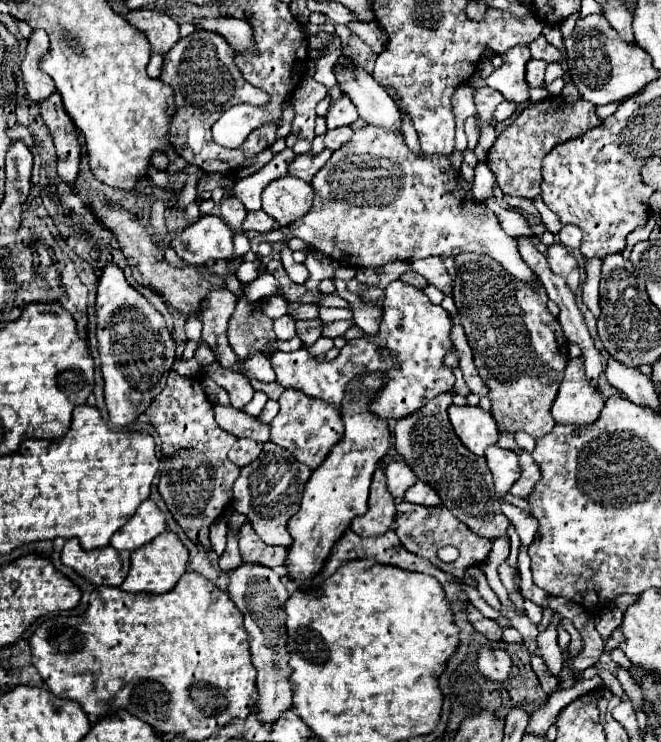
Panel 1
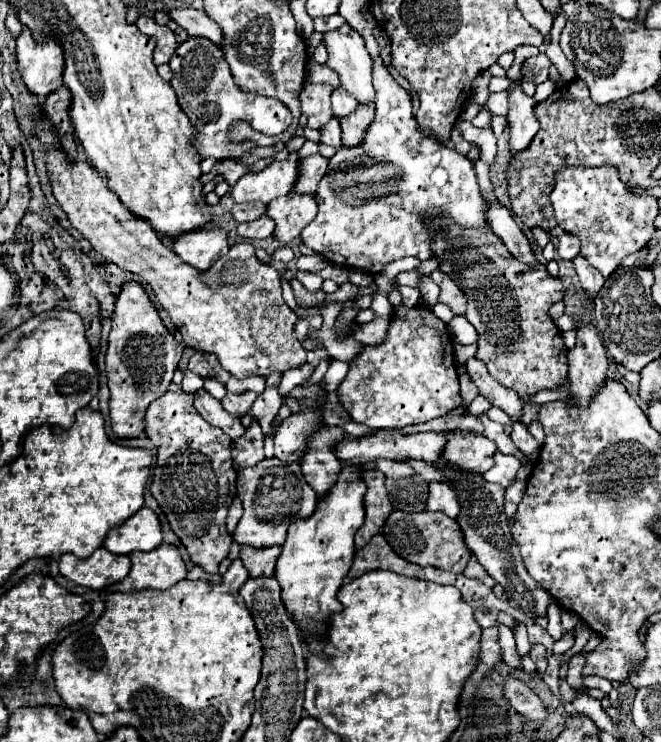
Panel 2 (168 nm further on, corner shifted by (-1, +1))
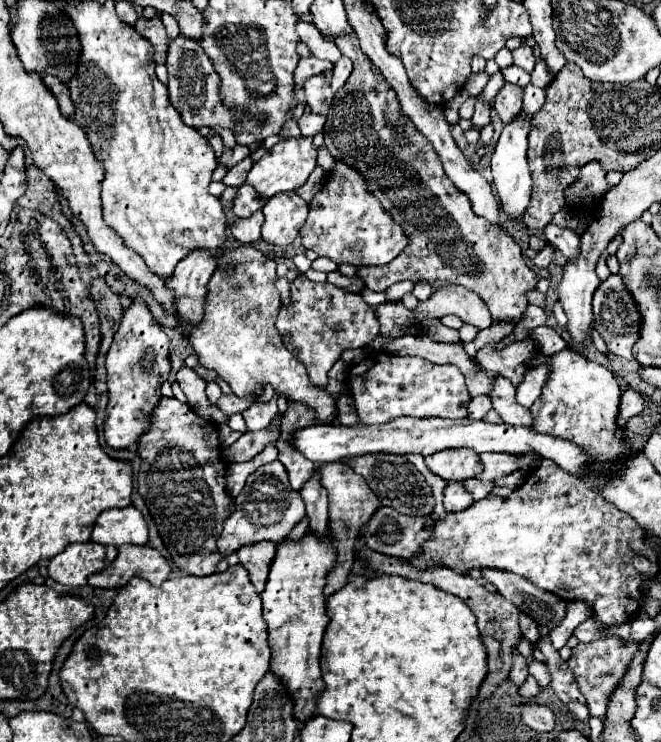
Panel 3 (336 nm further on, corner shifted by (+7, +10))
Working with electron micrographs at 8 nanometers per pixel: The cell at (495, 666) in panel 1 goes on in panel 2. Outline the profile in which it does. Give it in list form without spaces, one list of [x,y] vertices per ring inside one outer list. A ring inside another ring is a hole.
[[[507,676],[503,682],[503,696],[511,702],[511,706],[519,714],[523,714],[539,724],[545,720],[545,716],[547,716],[545,706],[541,704],[537,694],[533,694],[533,690],[523,680],[517,680],[515,676]]]

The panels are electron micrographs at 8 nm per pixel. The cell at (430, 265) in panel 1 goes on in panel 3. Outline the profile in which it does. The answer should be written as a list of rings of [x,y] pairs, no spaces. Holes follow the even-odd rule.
[[[445,285],[443,289],[437,289],[429,301],[419,303],[415,315],[419,321],[457,315],[463,323],[469,323],[479,331],[491,327],[491,313],[481,297],[459,285]]]

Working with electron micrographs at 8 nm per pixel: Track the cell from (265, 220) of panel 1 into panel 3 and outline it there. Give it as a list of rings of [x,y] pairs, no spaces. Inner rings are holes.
[[[259,211],[259,213],[255,213],[255,217],[237,219],[229,227],[229,231],[239,243],[253,243],[253,241],[261,239],[261,225],[263,225],[263,213]]]

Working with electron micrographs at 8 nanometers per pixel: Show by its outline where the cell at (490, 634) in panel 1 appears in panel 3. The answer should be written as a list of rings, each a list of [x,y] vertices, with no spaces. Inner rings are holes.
[[[515,651],[513,669],[511,669],[511,681],[513,681],[517,687],[521,687],[521,685],[525,683],[527,675],[529,675],[529,673],[527,673],[527,659],[525,659],[521,653]]]

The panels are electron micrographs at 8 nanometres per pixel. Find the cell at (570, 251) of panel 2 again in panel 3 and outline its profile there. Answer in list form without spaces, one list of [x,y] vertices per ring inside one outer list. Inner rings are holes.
[[[547,245],[543,251],[537,253],[537,257],[533,259],[533,265],[539,267],[539,269],[547,269],[551,259],[553,259],[553,253],[555,253],[555,249],[551,249],[551,245]]]

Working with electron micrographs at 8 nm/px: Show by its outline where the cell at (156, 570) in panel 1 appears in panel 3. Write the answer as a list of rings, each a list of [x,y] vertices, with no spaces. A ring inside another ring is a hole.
[[[121,545],[117,559],[101,573],[93,573],[87,583],[101,589],[119,589],[127,585],[131,577],[141,577],[151,585],[161,585],[169,573],[169,563],[149,545]]]

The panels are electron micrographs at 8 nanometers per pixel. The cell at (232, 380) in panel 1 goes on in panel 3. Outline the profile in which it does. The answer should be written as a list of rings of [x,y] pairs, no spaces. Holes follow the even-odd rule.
[[[221,395],[217,407],[225,413],[225,415],[235,415],[235,413],[243,413],[245,409],[251,407],[251,399],[243,401],[241,397],[235,397],[235,395]]]

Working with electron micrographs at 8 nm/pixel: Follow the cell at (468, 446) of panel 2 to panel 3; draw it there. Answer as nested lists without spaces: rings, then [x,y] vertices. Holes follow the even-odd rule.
[[[449,449],[425,457],[427,469],[437,477],[449,481],[465,481],[477,477],[483,469],[479,455],[469,453],[471,449]]]

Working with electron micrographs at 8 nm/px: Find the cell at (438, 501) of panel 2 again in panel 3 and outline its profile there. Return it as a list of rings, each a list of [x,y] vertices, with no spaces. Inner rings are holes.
[[[449,483],[445,487],[445,509],[447,511],[463,511],[473,503],[471,493],[463,487],[463,483]]]

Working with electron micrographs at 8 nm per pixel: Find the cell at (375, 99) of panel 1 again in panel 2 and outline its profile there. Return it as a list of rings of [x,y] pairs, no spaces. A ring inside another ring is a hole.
[[[345,24],[337,28],[337,32],[323,34],[323,40],[329,50],[329,60],[325,66],[339,74],[341,88],[345,88],[359,104],[373,102],[373,60],[363,38],[349,24]]]

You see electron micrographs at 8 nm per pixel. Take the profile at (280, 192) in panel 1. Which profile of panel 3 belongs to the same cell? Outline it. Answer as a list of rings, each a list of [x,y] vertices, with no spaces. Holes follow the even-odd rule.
[[[279,193],[263,207],[265,223],[261,227],[261,239],[271,245],[291,245],[299,235],[309,213],[309,205],[297,193]]]

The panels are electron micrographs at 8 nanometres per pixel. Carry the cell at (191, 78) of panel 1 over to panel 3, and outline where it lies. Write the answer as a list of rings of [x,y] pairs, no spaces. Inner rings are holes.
[[[177,37],[169,43],[167,55],[169,71],[169,99],[173,107],[181,113],[183,121],[195,129],[199,127],[231,127],[231,113],[219,105],[219,75],[215,73],[211,61],[203,53],[199,41]]]

